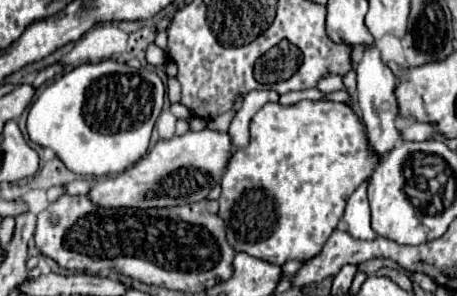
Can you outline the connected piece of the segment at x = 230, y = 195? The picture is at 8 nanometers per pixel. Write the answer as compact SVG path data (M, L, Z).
M301 101L291 107L267 103L253 117L251 143L233 153L221 179L219 217L223 219L227 243L235 253L247 253L275 265L315 257L343 217L347 199L369 179L375 165L377 157L369 151L365 127L347 103Z

